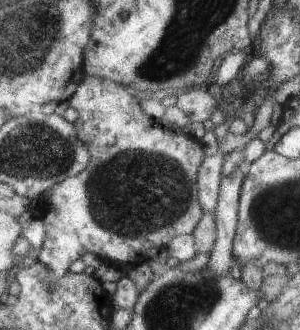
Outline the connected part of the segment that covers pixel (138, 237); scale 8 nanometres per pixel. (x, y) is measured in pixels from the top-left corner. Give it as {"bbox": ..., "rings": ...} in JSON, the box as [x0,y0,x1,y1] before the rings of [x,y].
{"bbox":[25,76,203,285],"rings":[[[84,76],[81,82],[77,85],[75,92],[68,98],[68,106],[76,109],[78,117],[74,121],[76,130],[76,137],[88,146],[90,157],[87,166],[75,176],[64,178],[61,182],[52,184],[46,188],[45,192],[48,193],[47,207],[44,211],[35,213],[33,207],[40,204],[41,201],[37,200],[32,203],[32,208],[27,214],[25,219],[30,216],[38,215],[44,228],[44,236],[37,260],[44,264],[50,272],[49,282],[54,285],[57,279],[60,279],[67,267],[77,258],[83,254],[95,254],[101,261],[107,261],[111,264],[119,265],[120,267],[128,268],[130,265],[140,264],[144,261],[144,249],[147,247],[163,248],[175,235],[186,235],[193,232],[195,225],[199,222],[202,215],[201,207],[198,203],[198,190],[197,190],[197,177],[198,166],[201,164],[203,157],[202,143],[190,135],[182,135],[179,131],[173,132],[172,129],[165,130],[161,122],[156,122],[154,119],[149,118],[140,107],[140,100],[123,88],[123,85],[115,84],[109,79],[104,79],[96,76]]]}

